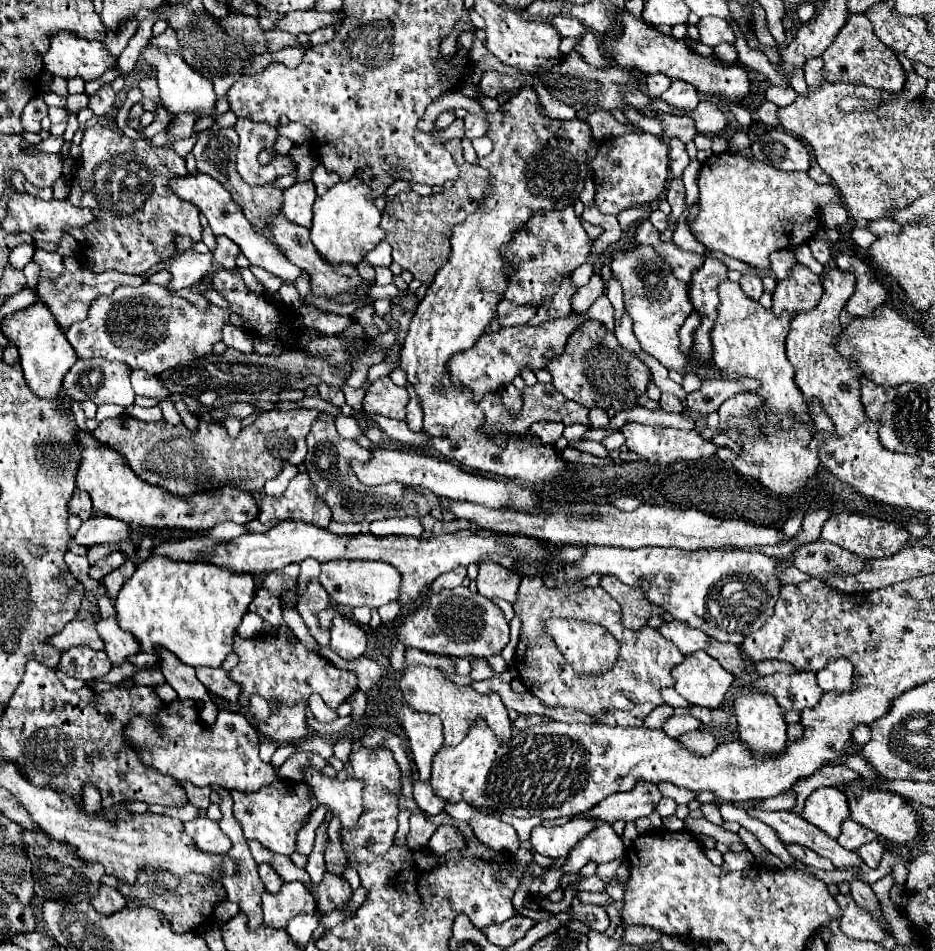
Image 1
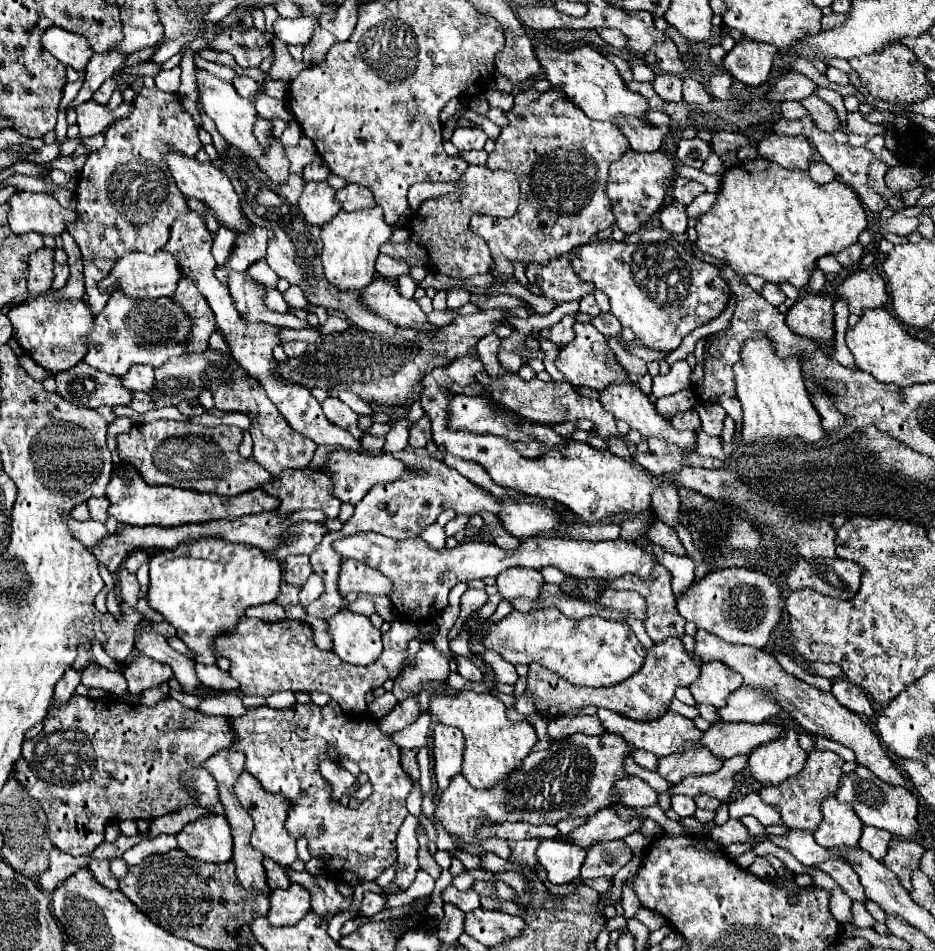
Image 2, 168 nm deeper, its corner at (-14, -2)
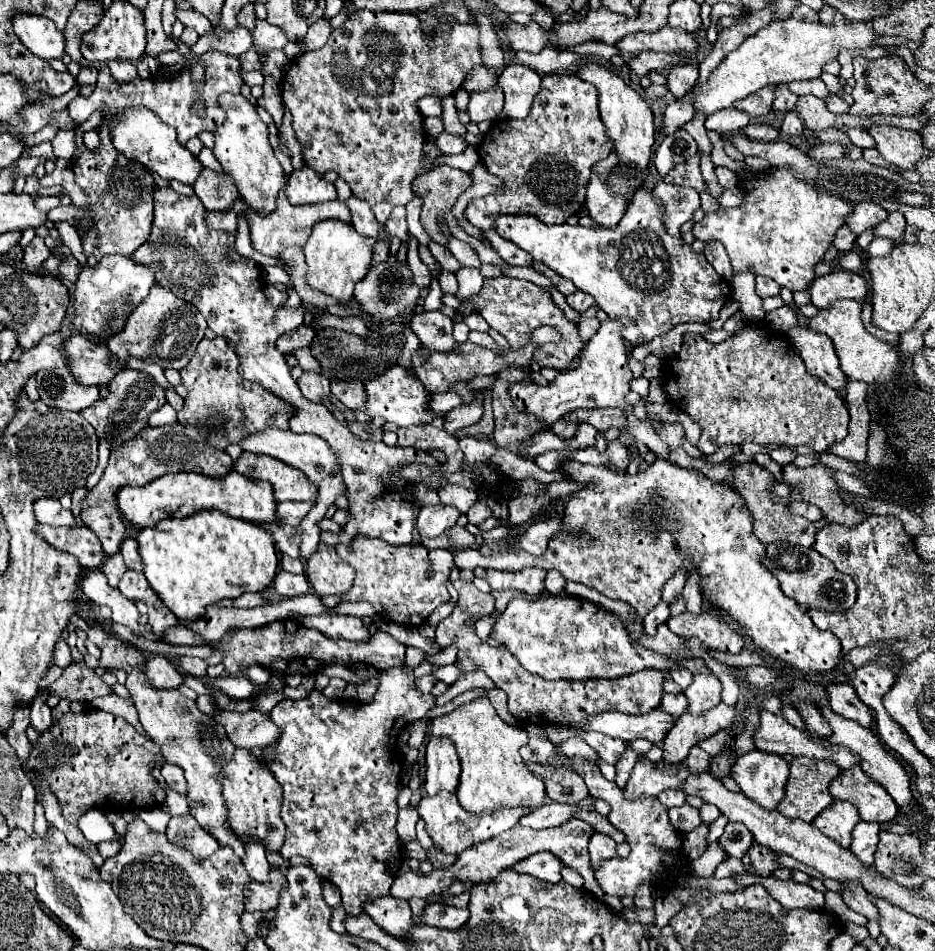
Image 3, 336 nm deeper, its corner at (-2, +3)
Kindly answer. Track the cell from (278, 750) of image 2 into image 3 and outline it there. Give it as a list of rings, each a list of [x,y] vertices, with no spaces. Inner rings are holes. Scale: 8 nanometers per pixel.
[[[404,667],[380,671],[378,679],[380,685],[372,703],[354,699],[340,703],[324,697],[320,691],[314,691],[300,701],[280,701],[270,711],[270,717],[282,729],[282,735],[276,745],[266,747],[268,757],[262,757],[284,789],[282,821],[286,823],[286,841],[280,855],[284,859],[294,855],[306,857],[324,881],[338,887],[348,915],[354,917],[364,913],[364,905],[370,899],[390,895],[394,875],[388,871],[388,863],[402,853],[400,837],[396,833],[398,775],[402,773],[402,755],[396,749],[396,735],[400,735],[408,723],[426,717],[430,709],[436,707],[434,695],[416,693],[414,675],[412,671],[404,671]]]

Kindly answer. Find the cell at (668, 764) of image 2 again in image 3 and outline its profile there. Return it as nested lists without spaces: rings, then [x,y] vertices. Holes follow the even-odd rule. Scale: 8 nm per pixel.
[[[640,757],[640,761],[636,763],[630,781],[624,789],[626,799],[640,799],[640,797],[656,797],[660,791],[666,789],[676,789],[682,779],[686,779],[686,775],[682,775],[682,771],[678,775],[666,775],[658,769],[652,767],[652,761],[648,761],[646,757]]]

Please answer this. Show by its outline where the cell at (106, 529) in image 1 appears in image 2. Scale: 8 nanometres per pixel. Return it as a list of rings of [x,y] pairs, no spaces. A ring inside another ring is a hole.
[[[68,516],[68,526],[72,530],[72,534],[82,542],[86,544],[88,548],[92,548],[94,544],[98,544],[98,540],[102,540],[104,536],[108,536],[108,530],[102,522],[94,522],[94,520],[88,520],[88,522],[76,522]]]

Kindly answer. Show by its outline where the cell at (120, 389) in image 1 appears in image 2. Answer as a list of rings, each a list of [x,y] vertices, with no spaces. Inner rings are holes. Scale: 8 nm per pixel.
[[[82,362],[70,372],[60,372],[54,378],[58,394],[76,406],[128,406],[132,402],[132,390],[122,386],[122,378],[98,372]]]

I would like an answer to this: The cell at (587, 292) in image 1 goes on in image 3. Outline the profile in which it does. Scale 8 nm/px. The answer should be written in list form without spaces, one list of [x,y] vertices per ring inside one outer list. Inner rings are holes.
[[[574,291],[574,295],[566,297],[566,303],[576,311],[576,313],[584,313],[586,309],[590,309],[594,305],[594,299],[582,291]]]

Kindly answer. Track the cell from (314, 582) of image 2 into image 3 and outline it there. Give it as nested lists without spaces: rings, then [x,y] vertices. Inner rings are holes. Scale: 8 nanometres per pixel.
[[[270,427],[266,431],[260,431],[260,433],[254,433],[254,435],[248,435],[246,439],[242,439],[240,447],[242,447],[242,451],[264,453],[264,455],[270,455],[274,459],[280,459],[282,463],[288,463],[288,465],[300,469],[318,487],[316,505],[312,507],[312,511],[302,521],[300,559],[306,563],[306,559],[316,551],[316,547],[320,543],[320,527],[318,527],[318,523],[324,519],[328,507],[334,505],[334,499],[340,493],[346,491],[346,485],[344,485],[344,479],[342,479],[342,473],[340,473],[340,465],[336,463],[334,453],[330,451],[328,443],[322,441],[322,439],[318,439],[316,435],[298,435],[294,431],[282,431],[282,429],[276,429],[276,427]]]

